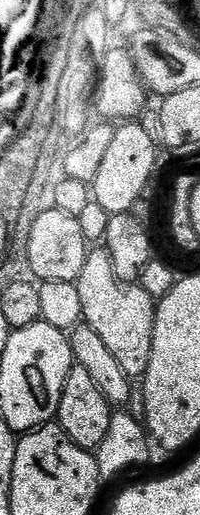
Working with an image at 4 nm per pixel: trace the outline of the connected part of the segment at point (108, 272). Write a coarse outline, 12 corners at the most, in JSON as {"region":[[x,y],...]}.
{"region":[[105,248],[77,283],[82,321],[141,379],[152,360],[156,300],[118,279]]}

